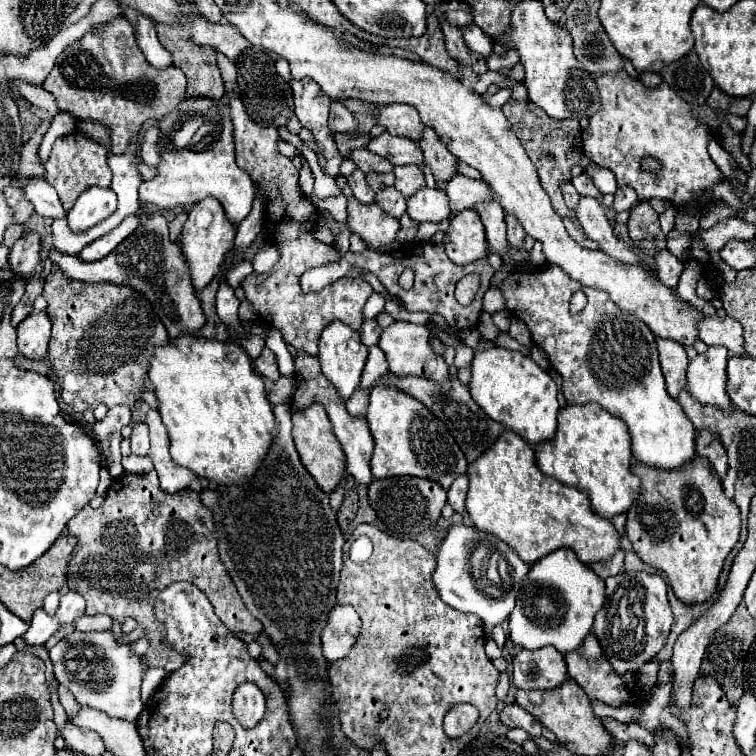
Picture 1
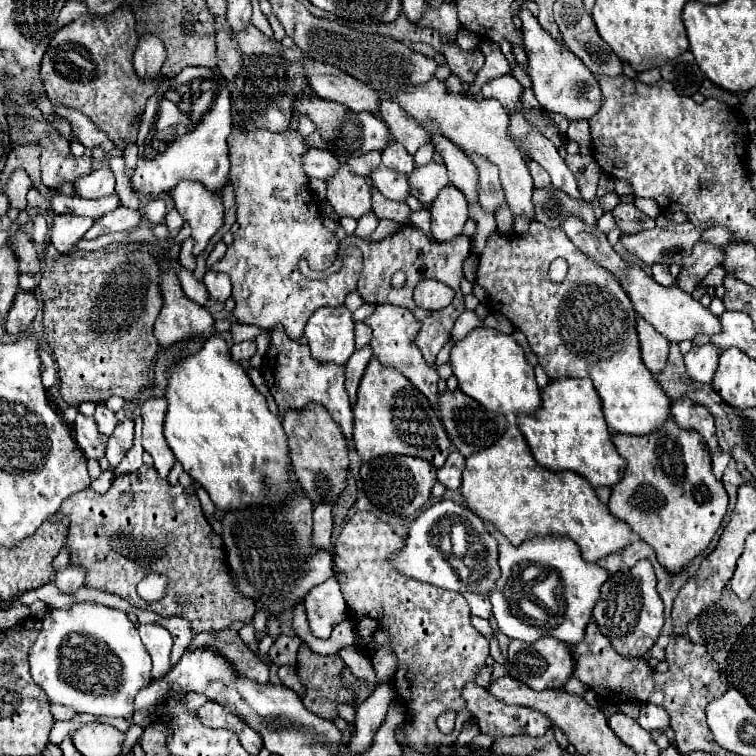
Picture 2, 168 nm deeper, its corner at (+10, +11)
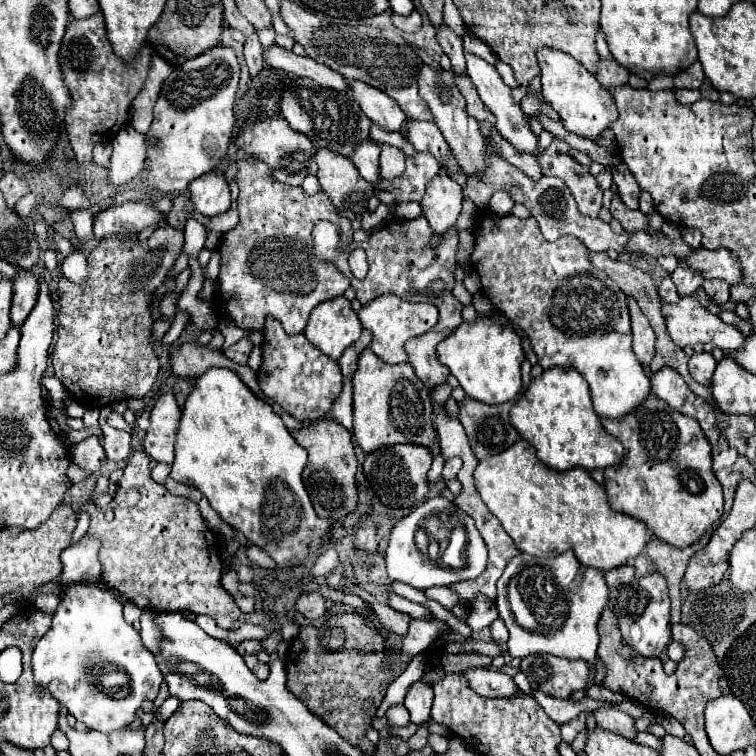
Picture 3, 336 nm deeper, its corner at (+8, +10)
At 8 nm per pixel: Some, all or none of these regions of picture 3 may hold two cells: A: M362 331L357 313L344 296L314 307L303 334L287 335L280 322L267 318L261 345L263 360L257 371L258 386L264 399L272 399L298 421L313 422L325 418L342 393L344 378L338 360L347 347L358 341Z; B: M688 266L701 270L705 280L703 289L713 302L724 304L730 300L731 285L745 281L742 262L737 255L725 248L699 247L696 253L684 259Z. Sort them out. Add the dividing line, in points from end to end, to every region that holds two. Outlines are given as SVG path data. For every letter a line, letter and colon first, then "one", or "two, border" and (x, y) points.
A: two, border (302, 334), (322, 352), (337, 362)
B: two, border (705, 279), (722, 278), (730, 286)

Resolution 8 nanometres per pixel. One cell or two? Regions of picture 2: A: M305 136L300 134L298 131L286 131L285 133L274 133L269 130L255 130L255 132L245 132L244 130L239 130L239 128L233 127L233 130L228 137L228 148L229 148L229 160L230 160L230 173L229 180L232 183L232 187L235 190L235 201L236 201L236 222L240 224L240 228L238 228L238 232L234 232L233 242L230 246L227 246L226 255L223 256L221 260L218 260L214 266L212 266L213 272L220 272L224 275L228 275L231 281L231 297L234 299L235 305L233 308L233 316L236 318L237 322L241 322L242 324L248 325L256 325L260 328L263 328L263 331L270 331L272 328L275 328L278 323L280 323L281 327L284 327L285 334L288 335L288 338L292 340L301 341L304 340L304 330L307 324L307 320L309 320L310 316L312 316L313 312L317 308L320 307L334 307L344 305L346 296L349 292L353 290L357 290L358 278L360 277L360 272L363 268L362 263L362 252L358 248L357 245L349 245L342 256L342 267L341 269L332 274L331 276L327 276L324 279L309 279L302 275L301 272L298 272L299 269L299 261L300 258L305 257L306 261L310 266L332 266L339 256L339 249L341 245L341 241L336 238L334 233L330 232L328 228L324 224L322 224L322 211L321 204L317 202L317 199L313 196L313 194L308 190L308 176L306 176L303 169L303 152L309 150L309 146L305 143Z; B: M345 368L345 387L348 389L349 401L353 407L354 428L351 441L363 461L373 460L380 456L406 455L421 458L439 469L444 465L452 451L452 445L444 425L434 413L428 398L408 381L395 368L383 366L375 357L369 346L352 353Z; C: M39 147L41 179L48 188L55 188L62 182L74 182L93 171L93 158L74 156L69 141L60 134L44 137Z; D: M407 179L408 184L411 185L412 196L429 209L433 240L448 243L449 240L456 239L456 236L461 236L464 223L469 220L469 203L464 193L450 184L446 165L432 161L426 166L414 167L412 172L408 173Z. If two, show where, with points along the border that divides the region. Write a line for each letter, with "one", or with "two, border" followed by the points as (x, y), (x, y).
A: one
B: two, border (372, 356), (365, 365), (357, 385), (356, 400), (352, 406)
C: one
D: two, border (449, 184), (435, 196), (428, 207)

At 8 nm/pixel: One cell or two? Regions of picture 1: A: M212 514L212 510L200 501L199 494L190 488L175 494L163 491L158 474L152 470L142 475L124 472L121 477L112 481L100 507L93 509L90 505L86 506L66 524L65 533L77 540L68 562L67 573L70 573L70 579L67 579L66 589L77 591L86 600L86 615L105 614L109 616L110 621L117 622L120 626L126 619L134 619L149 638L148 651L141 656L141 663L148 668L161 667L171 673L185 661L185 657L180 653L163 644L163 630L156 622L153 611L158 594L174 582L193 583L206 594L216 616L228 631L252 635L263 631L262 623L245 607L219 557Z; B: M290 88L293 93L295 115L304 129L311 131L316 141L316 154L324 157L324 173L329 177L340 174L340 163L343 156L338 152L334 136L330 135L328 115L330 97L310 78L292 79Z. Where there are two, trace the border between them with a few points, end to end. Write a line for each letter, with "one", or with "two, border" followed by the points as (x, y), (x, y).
A: one
B: one

